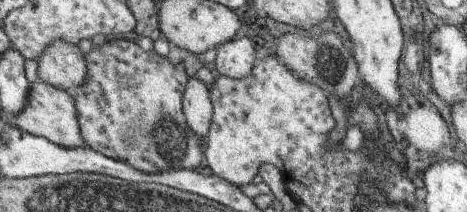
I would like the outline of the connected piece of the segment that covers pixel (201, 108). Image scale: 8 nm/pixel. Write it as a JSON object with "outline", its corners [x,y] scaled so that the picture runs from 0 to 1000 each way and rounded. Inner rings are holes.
{"outline":[[[411,363],[396,443],[396,533],[409,599],[445,660],[460,552],[454,406],[430,368]]]}

